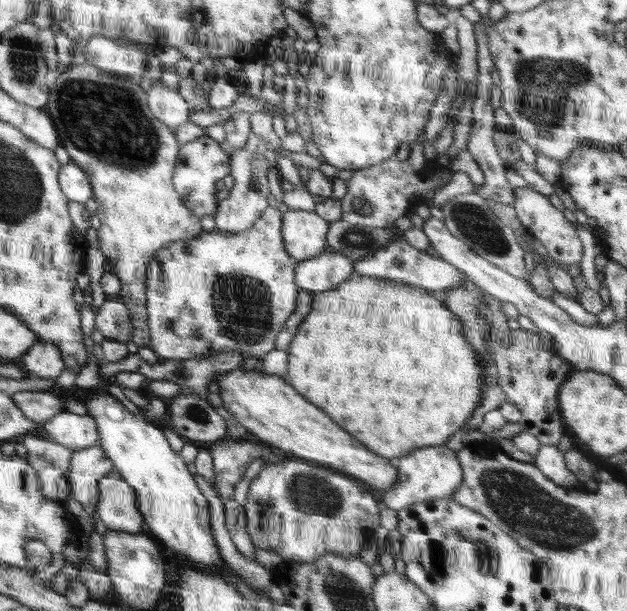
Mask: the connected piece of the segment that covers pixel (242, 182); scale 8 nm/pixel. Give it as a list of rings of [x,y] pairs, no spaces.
[[[244,146],[237,147],[229,157],[229,174],[234,177],[234,185],[229,190],[229,195],[217,205],[214,213],[216,230],[228,233],[238,233],[250,229],[250,226],[262,215],[262,212],[268,207],[268,196],[270,188],[268,184],[268,170],[276,164],[268,162],[263,156],[263,149],[256,151],[246,150]]]

